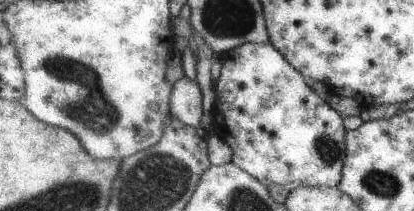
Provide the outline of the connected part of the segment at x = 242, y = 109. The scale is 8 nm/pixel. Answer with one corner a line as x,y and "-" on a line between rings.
245,42
241,46
237,46
237,48
231,48
222,58
222,71
220,77
216,80
217,114
215,114
213,132
233,148
232,162
239,168
244,169
248,174
251,174
251,176
255,176
263,184
283,186
289,192
299,187
338,187
342,180
342,172
347,158
346,134
348,130
345,127
344,117
337,110
334,110
328,102
325,102
313,88
310,88
310,81
290,64
286,56
283,56
283,53
275,48
275,45

